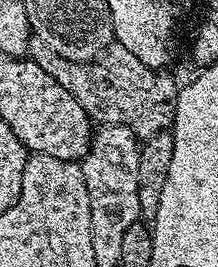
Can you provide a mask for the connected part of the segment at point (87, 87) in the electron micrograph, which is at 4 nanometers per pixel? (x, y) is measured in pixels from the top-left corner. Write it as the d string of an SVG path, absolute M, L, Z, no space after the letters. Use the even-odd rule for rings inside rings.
M32 36L29 57L39 64L41 71L49 71L49 75L53 75L53 79L57 79L57 83L61 83L61 87L65 87L65 91L69 91L69 95L73 95L73 99L77 99L81 107L85 107L87 116L92 122L103 125L124 125L140 139L151 138L172 128L175 109L178 107L180 86L175 85L174 79L169 75L170 72L150 69L145 63L141 63L141 59L137 59L137 55L133 55L133 51L125 51L125 47L117 43L112 44L106 53L94 61L70 61L57 55L57 51L50 49L40 37Z

